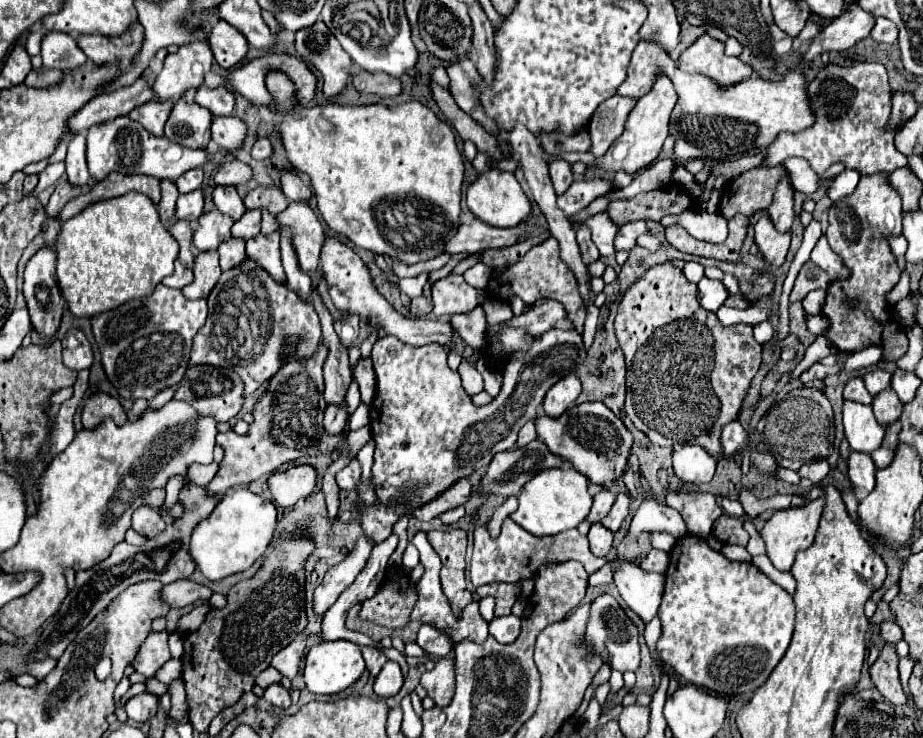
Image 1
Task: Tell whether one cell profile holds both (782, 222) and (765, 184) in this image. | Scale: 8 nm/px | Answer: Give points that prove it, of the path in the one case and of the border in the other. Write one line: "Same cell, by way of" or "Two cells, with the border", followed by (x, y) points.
Two cells, with the border (766, 211), (773, 202), (776, 188), (778, 187), (778, 184), (781, 182), (782, 178), (789, 177)

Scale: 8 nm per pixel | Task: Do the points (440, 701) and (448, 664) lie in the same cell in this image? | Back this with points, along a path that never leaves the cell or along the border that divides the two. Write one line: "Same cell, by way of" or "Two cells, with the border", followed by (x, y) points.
Same cell, by way of (442, 683)

